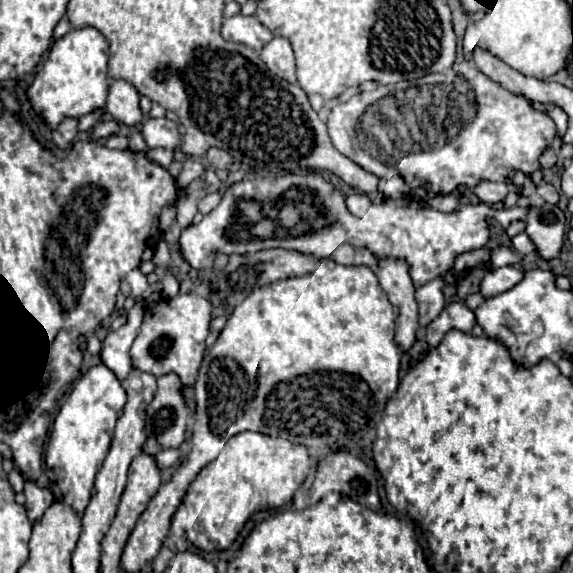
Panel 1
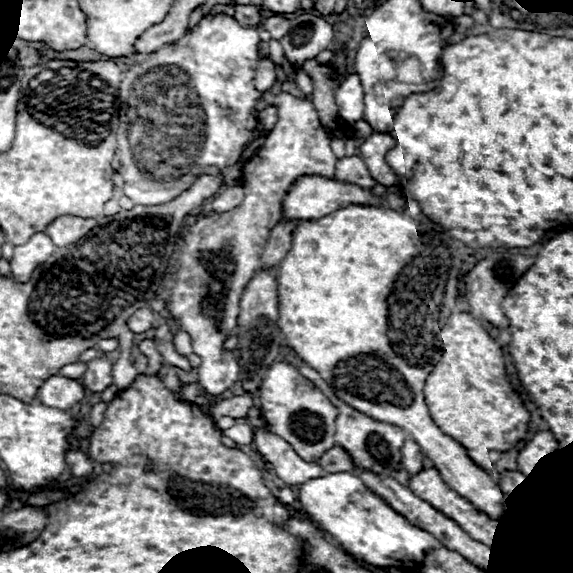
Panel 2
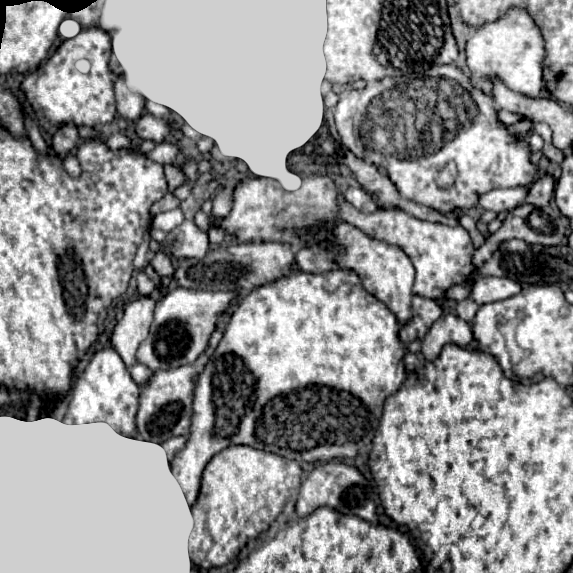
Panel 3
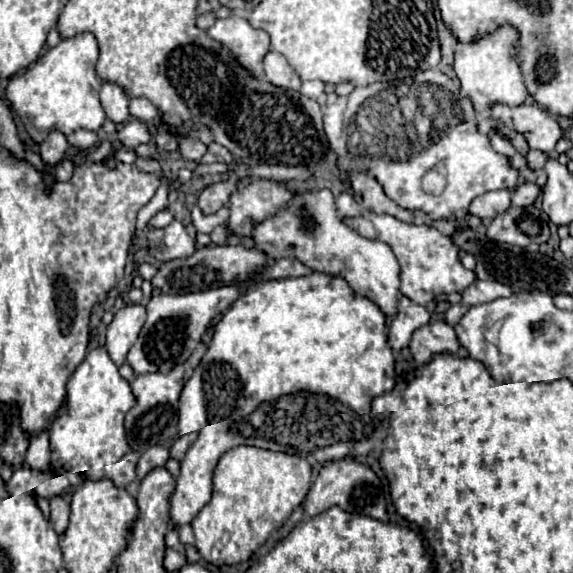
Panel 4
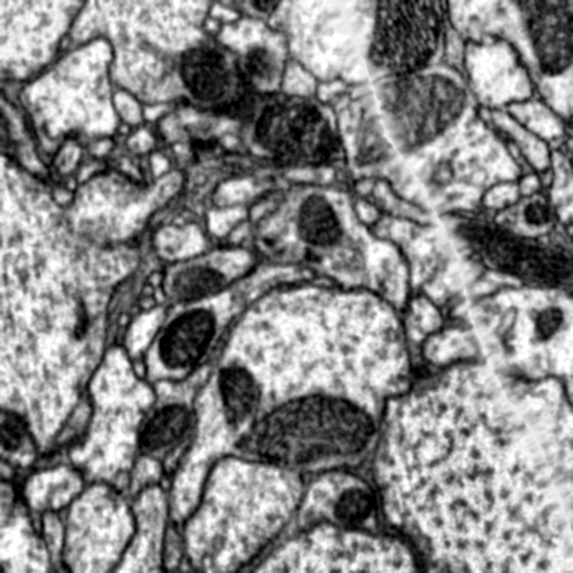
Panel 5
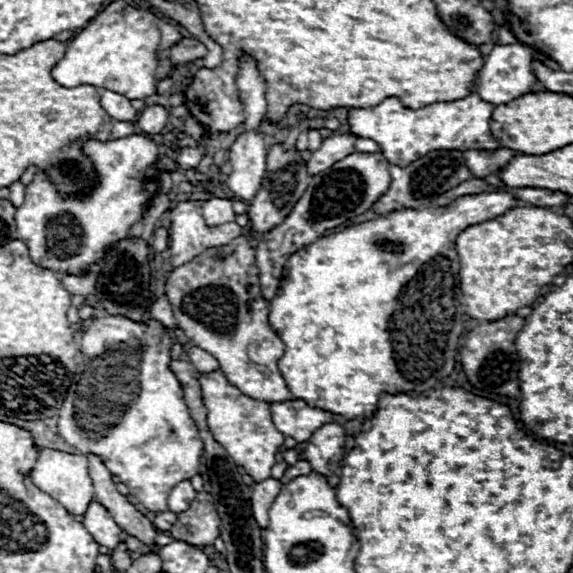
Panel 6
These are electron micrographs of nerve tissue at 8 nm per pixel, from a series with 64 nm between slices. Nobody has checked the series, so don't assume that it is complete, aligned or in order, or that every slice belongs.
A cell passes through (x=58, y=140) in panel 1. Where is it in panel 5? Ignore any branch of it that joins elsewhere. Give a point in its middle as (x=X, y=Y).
(x=68, y=160)

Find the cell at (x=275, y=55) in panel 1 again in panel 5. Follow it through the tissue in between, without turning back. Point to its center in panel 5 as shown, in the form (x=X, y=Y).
(x=298, y=83)

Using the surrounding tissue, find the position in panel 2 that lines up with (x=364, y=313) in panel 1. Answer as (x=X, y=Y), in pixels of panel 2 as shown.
(x=343, y=236)

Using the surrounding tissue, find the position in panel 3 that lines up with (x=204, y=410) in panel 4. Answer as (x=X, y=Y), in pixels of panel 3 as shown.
(x=216, y=407)

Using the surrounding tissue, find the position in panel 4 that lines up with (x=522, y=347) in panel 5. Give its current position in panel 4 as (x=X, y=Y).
(x=513, y=356)

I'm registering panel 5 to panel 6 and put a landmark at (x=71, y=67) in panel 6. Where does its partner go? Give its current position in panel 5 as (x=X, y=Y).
(x=92, y=57)

